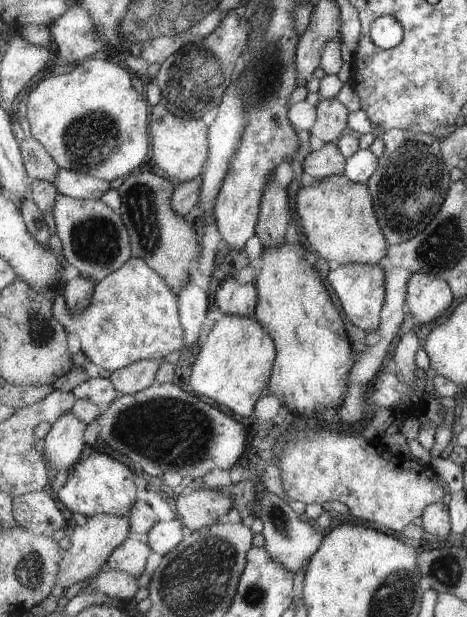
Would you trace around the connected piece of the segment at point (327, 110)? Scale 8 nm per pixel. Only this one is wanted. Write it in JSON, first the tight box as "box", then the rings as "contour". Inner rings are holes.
{"box":[311,99,350,144],"contour":[[[322,99],[318,104],[318,119],[311,129],[311,134],[317,136],[325,144],[337,143],[348,127],[350,109],[339,99]]]}

